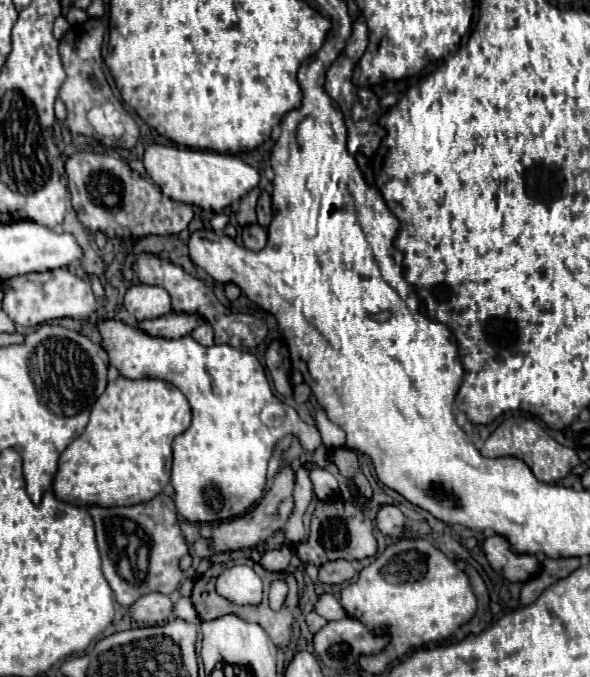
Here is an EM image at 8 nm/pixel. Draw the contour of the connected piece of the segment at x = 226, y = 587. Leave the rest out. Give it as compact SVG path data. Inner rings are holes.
M234 565L226 569L218 577L216 591L220 591L220 595L226 599L232 599L232 603L240 605L262 601L262 581L248 565Z

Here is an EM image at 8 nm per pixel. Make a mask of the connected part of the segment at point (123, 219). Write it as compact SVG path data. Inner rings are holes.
M76 153L68 157L66 173L72 207L80 223L96 233L98 247L104 247L108 237L146 237L180 233L194 217L192 207L178 207L172 199L164 197L154 183L132 173L130 165L122 159L100 153Z

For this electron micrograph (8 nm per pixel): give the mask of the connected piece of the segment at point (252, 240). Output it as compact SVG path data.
M250 225L242 229L242 241L244 247L250 251L260 251L266 245L266 229L262 229L260 225Z

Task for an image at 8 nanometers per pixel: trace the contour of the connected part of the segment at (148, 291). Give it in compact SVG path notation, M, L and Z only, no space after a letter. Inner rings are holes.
M132 285L126 291L124 307L128 313L132 313L138 321L144 319L156 319L172 311L170 307L170 295L162 287L150 287L150 285Z

